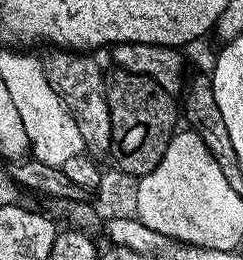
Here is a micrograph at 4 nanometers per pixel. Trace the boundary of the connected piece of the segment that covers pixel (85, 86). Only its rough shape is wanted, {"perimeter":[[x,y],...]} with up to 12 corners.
{"perimeter":[[54,48],[43,64],[90,154],[113,148],[96,56]]}

